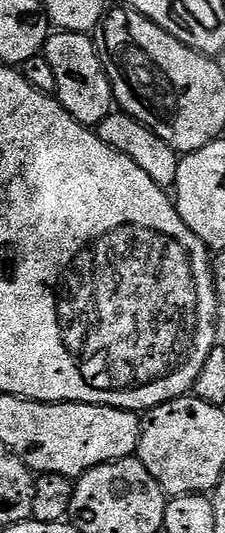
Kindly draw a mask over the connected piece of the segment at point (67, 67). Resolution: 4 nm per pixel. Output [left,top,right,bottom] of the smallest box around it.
[42,31,114,129]

